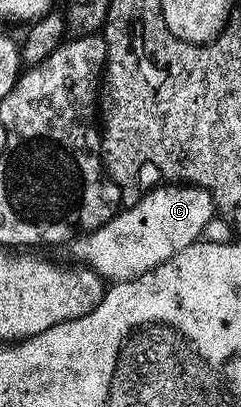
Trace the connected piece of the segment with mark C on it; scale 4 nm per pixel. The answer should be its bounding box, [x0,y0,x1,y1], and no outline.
[77,184,216,283]

